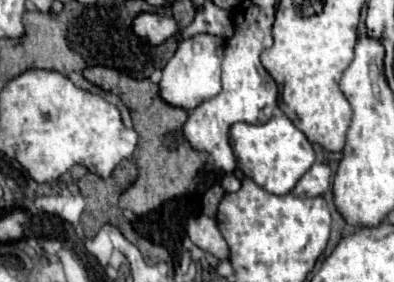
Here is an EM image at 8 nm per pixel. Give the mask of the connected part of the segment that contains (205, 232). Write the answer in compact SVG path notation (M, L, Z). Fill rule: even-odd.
M206 214L190 218L188 220L188 236L198 248L210 252L218 260L228 260L228 244L224 240L224 236L220 234L214 218L210 218Z

